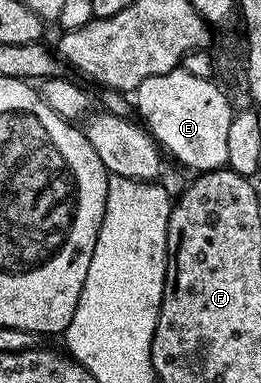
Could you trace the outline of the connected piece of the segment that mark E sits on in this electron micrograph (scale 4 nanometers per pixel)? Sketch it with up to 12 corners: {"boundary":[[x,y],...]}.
{"boundary":[[178,69],[131,95],[168,158],[227,164],[235,107],[213,79]]}

